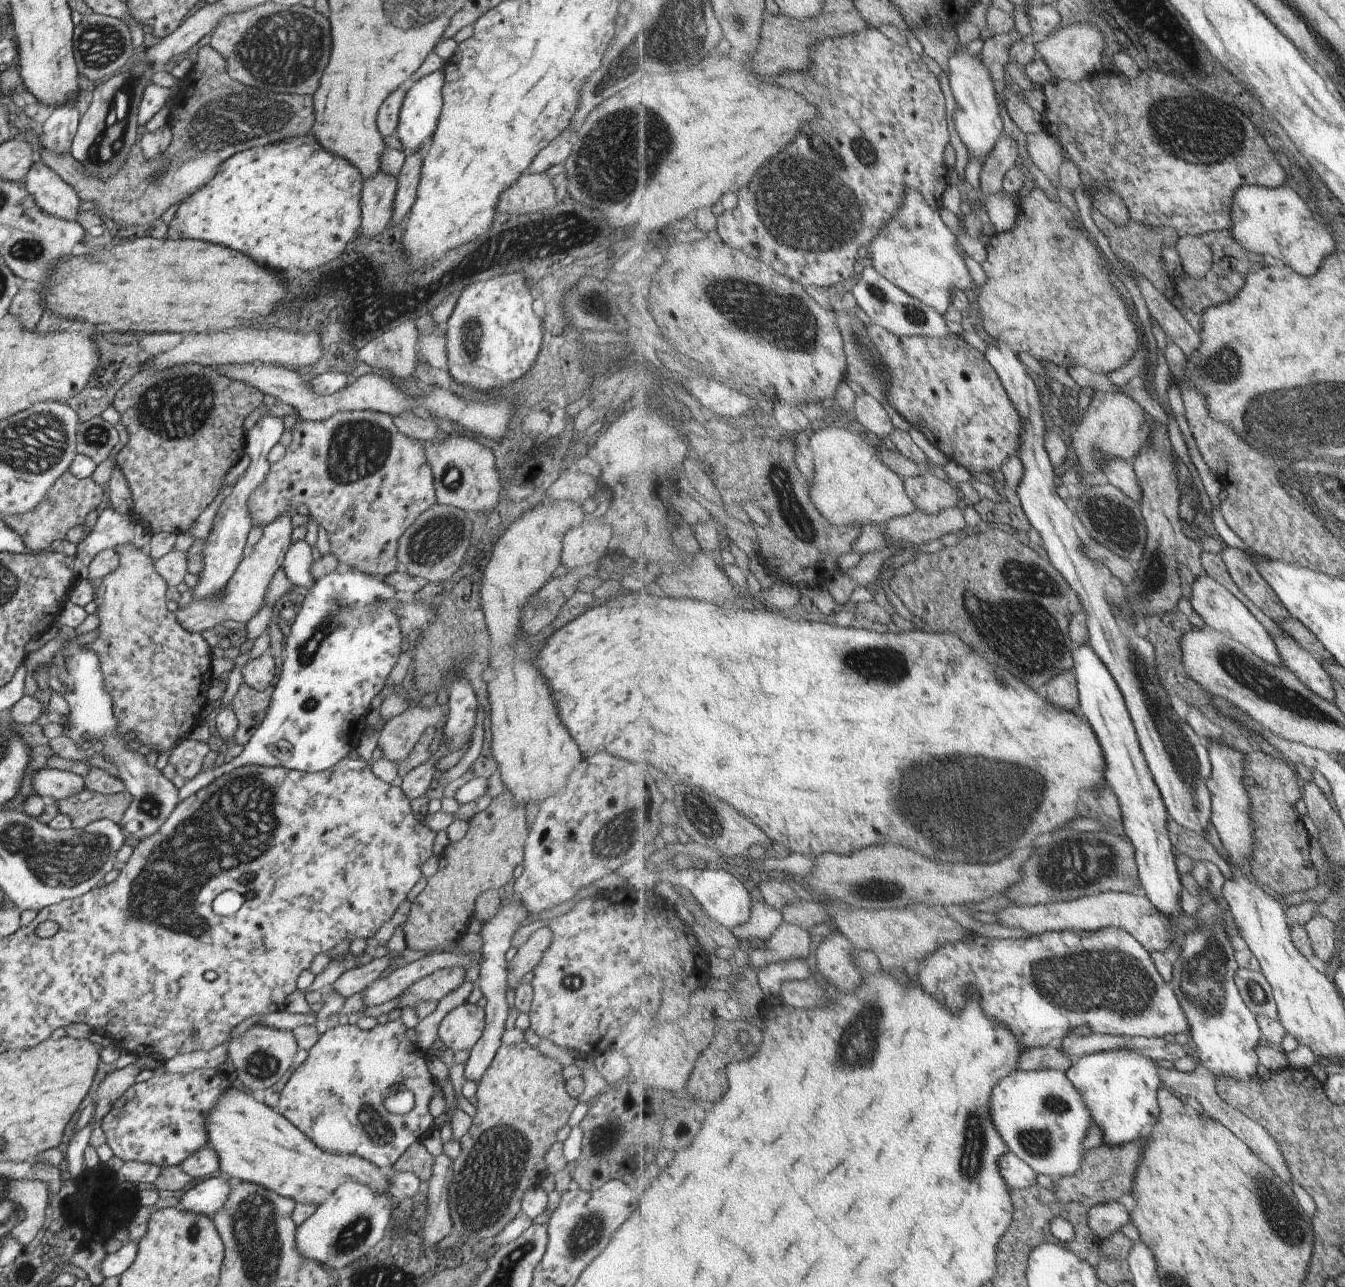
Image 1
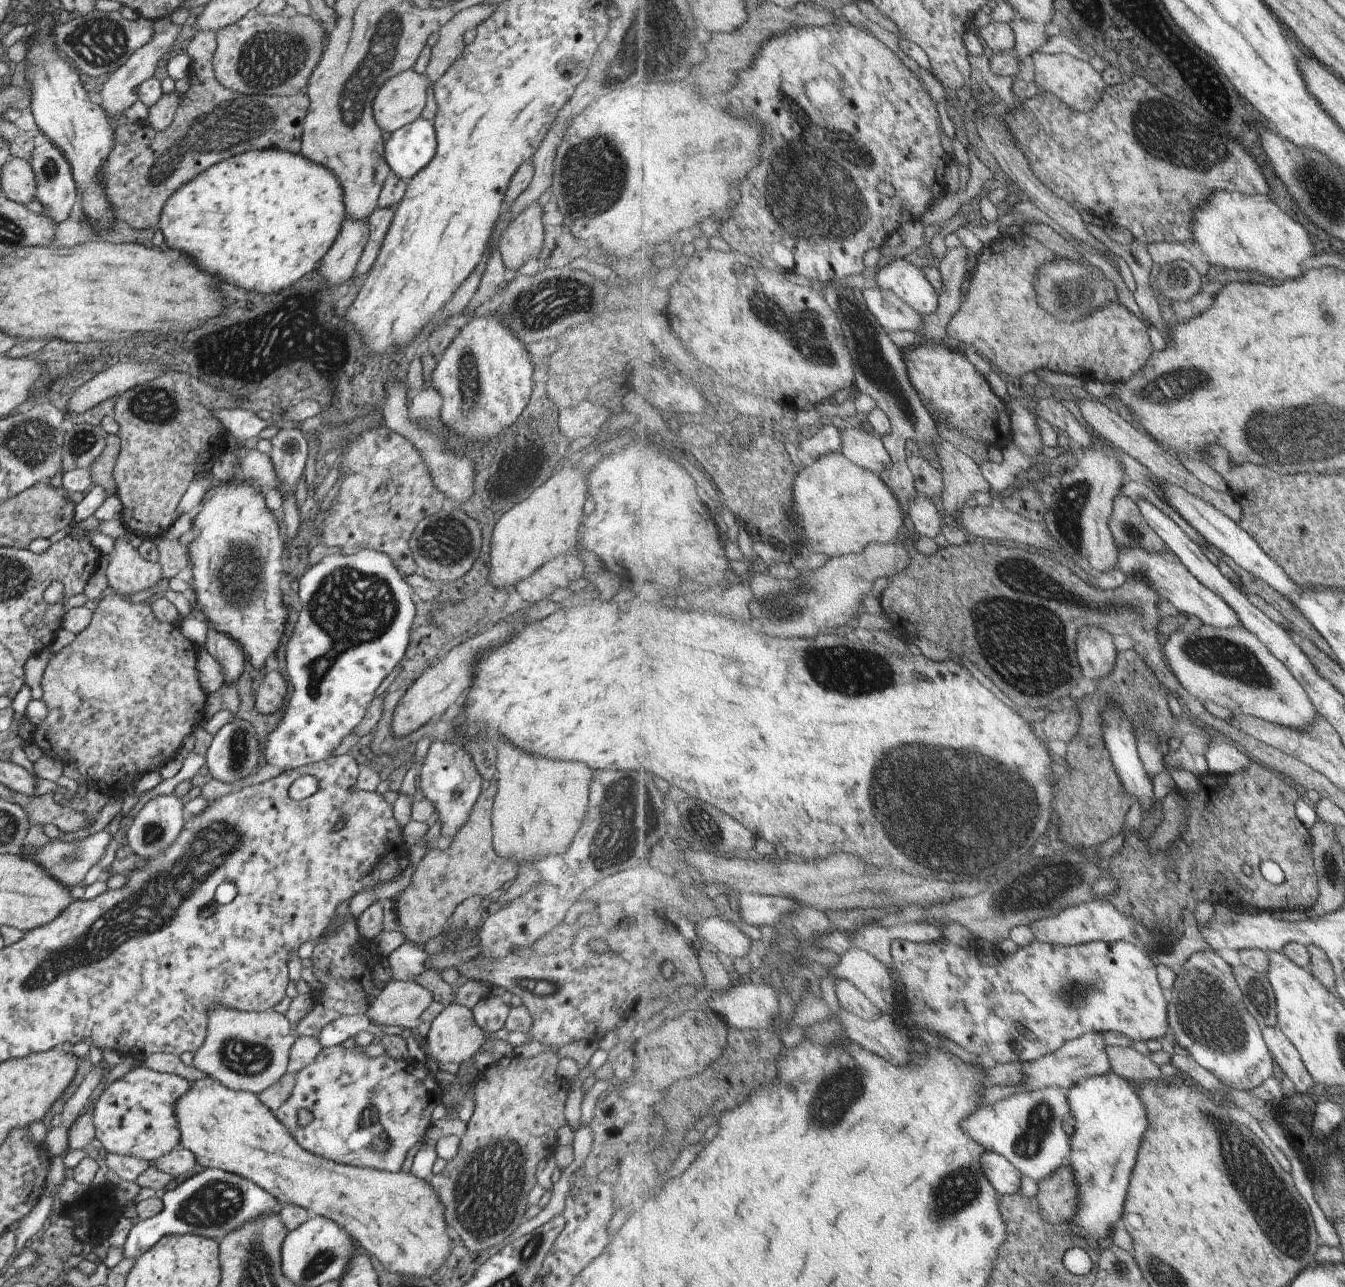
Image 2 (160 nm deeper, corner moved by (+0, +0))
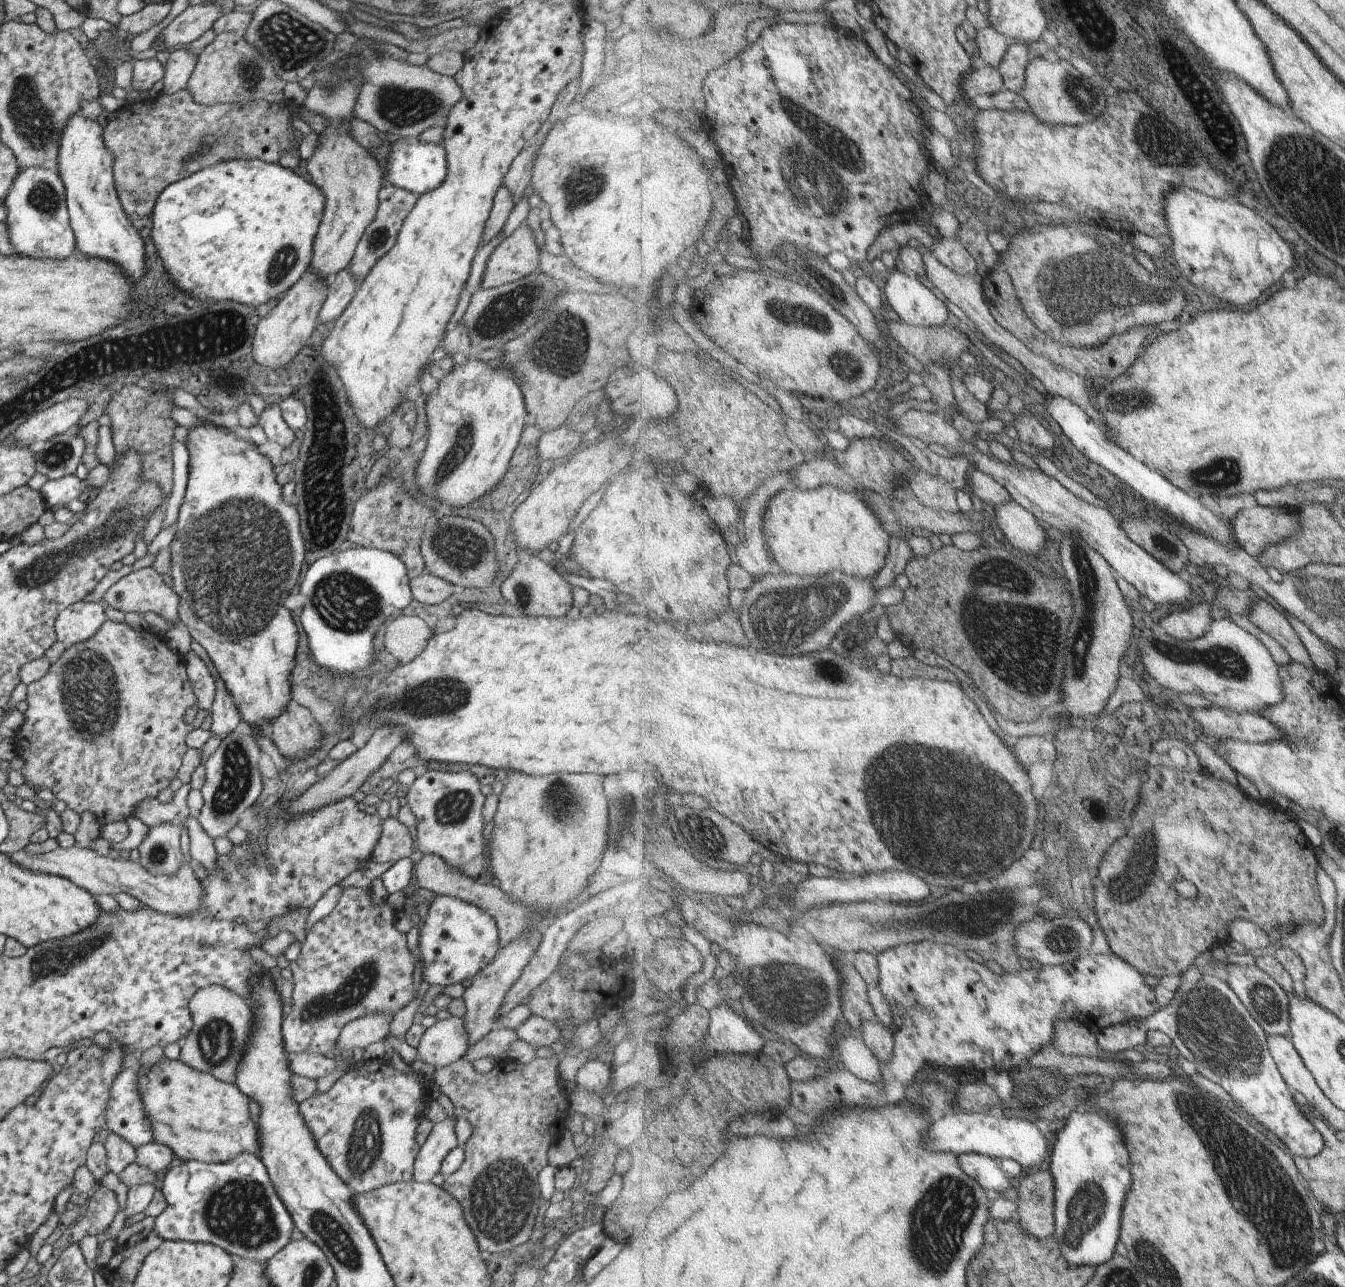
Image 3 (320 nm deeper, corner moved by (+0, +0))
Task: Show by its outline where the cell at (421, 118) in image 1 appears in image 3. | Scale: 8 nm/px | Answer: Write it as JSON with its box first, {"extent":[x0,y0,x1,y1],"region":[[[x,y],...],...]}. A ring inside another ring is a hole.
{"extent":[386,136,446,196],"region":[[[420,136],[394,139],[391,142],[388,164],[386,164],[387,180],[393,186],[420,196],[428,190],[438,188],[444,182],[446,162],[445,150],[438,144],[422,141]]]}

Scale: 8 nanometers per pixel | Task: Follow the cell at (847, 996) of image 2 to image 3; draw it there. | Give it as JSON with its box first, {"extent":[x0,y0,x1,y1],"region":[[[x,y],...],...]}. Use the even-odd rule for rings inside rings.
{"extent":[861,1020,896,1062],"region":[[[868,1020],[861,1036],[881,1062],[890,1062],[896,1050],[895,1033],[893,1026],[886,1026],[881,1020]]]}

